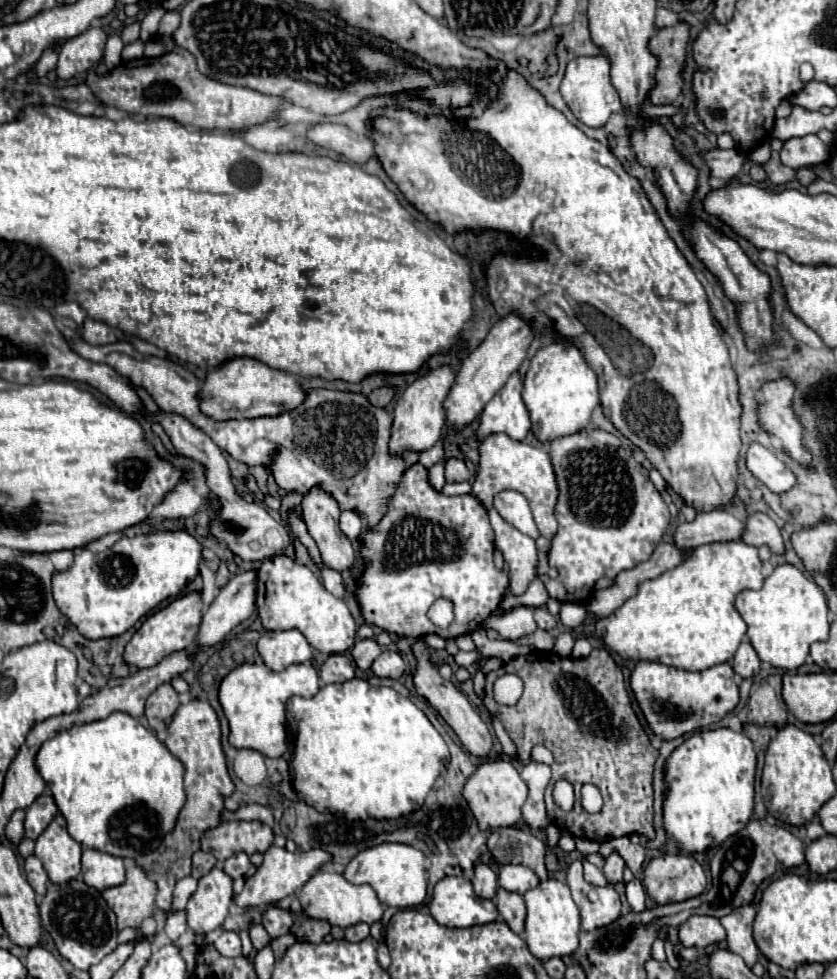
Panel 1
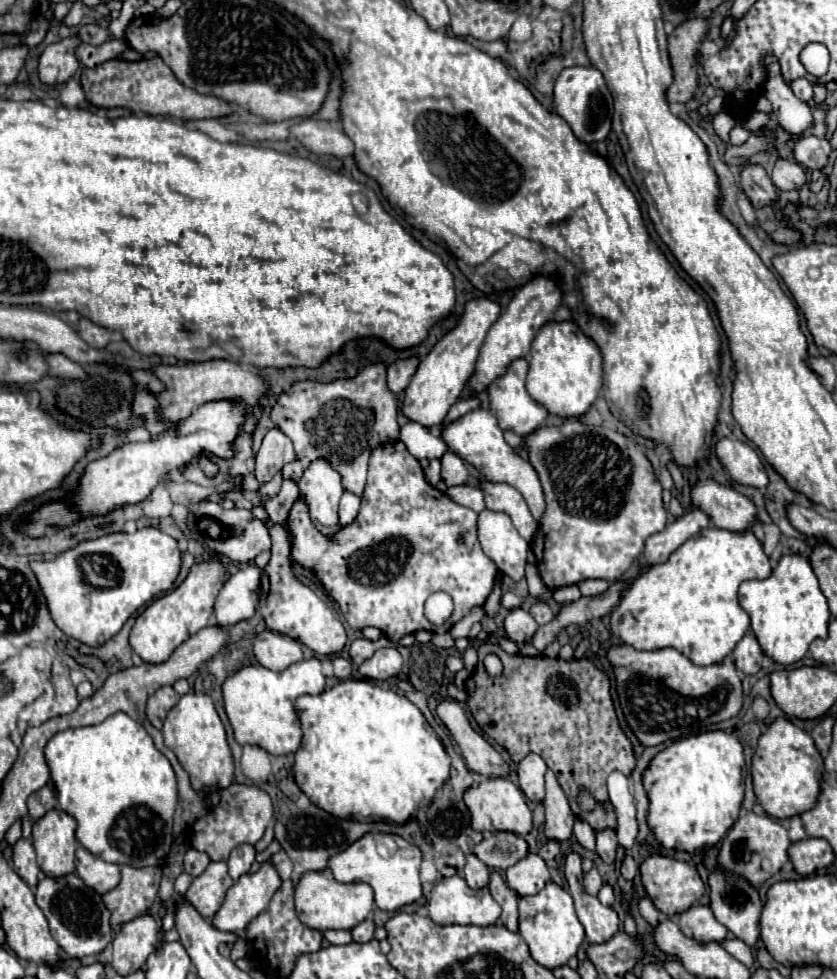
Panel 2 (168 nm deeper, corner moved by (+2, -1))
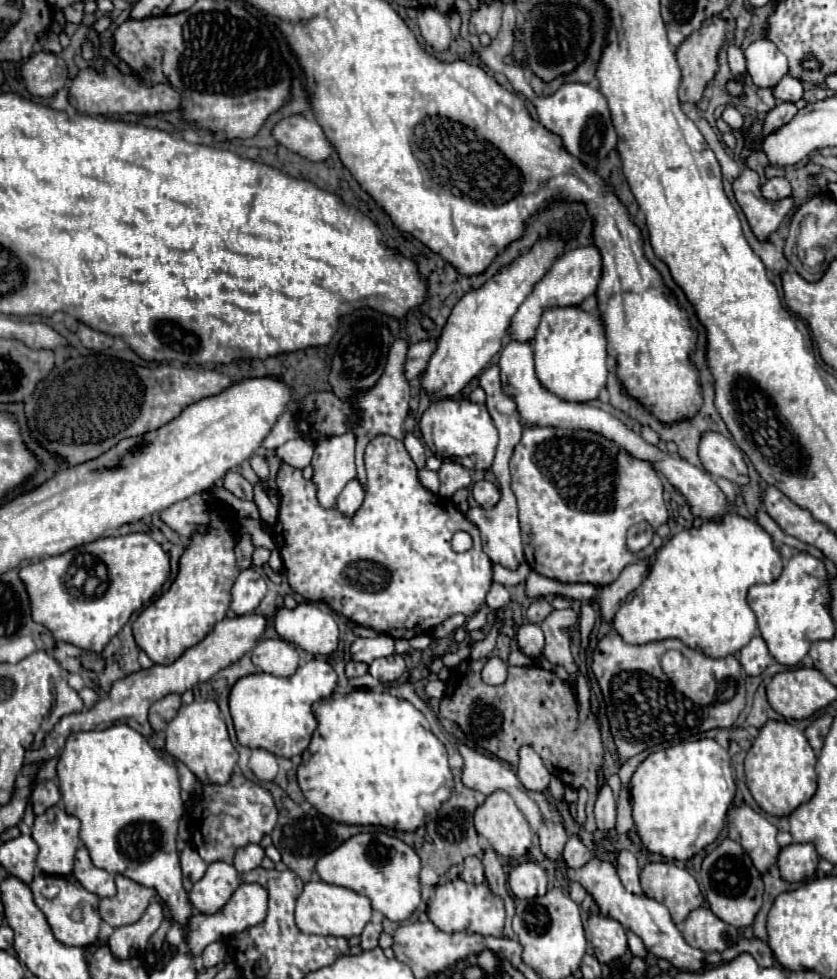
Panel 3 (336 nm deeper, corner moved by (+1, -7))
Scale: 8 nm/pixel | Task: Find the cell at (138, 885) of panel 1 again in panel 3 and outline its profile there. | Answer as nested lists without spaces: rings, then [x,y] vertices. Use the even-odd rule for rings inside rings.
[[[121,874],[115,876],[117,894],[113,898],[103,898],[99,902],[99,916],[111,926],[125,926],[133,924],[141,918],[145,908],[149,906],[151,898],[155,896],[153,888],[145,888]]]

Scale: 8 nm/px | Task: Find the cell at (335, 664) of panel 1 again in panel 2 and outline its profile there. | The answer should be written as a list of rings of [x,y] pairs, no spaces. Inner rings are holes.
[[[336,656],[336,658],[332,660],[332,666],[334,666],[334,676],[336,676],[336,678],[340,678],[340,680],[350,678],[350,670],[352,670],[350,660],[346,660],[346,658],[342,658],[342,656]]]

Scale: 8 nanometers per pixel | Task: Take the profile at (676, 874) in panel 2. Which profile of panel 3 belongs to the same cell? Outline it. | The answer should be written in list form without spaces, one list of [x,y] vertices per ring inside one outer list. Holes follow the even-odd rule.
[[[647,864],[639,878],[643,892],[665,904],[675,924],[683,922],[691,910],[703,904],[703,894],[697,880],[675,864]]]

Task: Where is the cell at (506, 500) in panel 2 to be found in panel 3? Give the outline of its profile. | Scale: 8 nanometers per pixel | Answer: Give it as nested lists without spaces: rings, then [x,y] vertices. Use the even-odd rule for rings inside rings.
[[[481,480],[481,482],[475,482],[473,484],[473,490],[471,490],[475,502],[483,508],[493,508],[499,500],[499,488],[493,484],[493,482],[487,482],[487,480]]]

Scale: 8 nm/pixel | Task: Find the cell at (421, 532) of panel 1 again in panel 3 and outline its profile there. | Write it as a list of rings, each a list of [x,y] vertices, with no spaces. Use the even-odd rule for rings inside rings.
[[[377,436],[373,442],[369,442],[367,450],[365,450],[365,468],[367,468],[367,490],[365,490],[365,500],[363,506],[353,514],[353,516],[345,516],[341,514],[337,508],[321,508],[319,500],[317,500],[317,486],[311,480],[305,480],[299,468],[293,468],[289,464],[281,464],[279,472],[277,472],[277,490],[279,490],[279,516],[277,522],[273,526],[273,540],[281,552],[283,558],[283,566],[287,568],[287,580],[293,592],[299,592],[305,600],[309,602],[325,602],[331,610],[335,610],[337,614],[343,614],[345,618],[353,620],[359,626],[369,626],[379,634],[387,634],[391,638],[413,638],[417,634],[427,634],[431,632],[431,628],[435,628],[437,624],[441,624],[443,620],[447,620],[453,614],[465,614],[465,616],[473,616],[483,604],[485,604],[485,596],[493,584],[491,578],[491,560],[489,556],[483,552],[481,548],[481,538],[479,538],[479,530],[477,526],[473,526],[465,514],[449,500],[449,498],[441,498],[429,490],[425,490],[417,478],[417,468],[413,464],[413,460],[409,458],[403,442],[391,438],[391,436]],[[455,532],[467,532],[473,538],[473,548],[457,554],[451,550],[451,536]]]

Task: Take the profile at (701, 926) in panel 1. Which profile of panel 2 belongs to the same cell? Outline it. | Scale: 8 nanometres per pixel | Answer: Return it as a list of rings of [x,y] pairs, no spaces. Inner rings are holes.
[[[696,904],[680,914],[680,930],[696,942],[722,942],[728,930],[714,918],[710,906]]]

